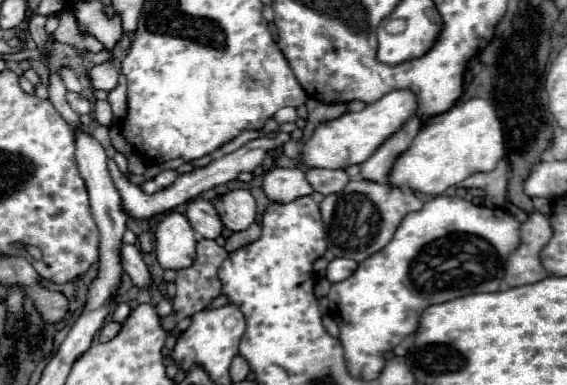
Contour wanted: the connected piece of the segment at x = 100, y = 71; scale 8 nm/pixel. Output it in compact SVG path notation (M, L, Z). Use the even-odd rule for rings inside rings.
M103 62L103 64L97 64L91 68L91 86L95 90L113 90L117 86L117 78L119 78L119 72L115 68L113 62Z

